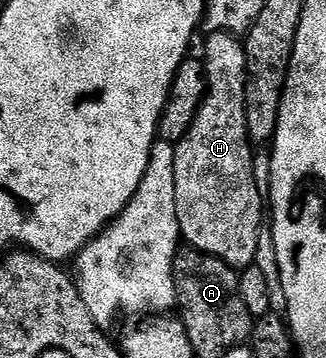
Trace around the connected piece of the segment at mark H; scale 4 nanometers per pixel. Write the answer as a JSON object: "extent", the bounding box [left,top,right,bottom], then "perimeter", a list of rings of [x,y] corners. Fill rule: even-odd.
{"extent":[173,32,265,270],"perimeter":[[[212,32],[206,37],[203,44],[201,59],[205,66],[207,75],[207,92],[203,95],[201,106],[197,110],[197,118],[193,118],[193,126],[189,126],[189,134],[181,138],[175,145],[175,161],[173,162],[173,174],[175,175],[175,185],[177,186],[177,222],[179,223],[179,235],[190,247],[196,248],[198,252],[204,252],[210,256],[221,258],[221,262],[228,264],[230,268],[242,270],[252,267],[257,254],[257,242],[259,241],[259,231],[265,227],[265,192],[259,189],[259,180],[255,177],[255,152],[249,130],[245,126],[245,86],[247,85],[247,55],[243,49],[244,41],[238,35],[230,32]]]}

